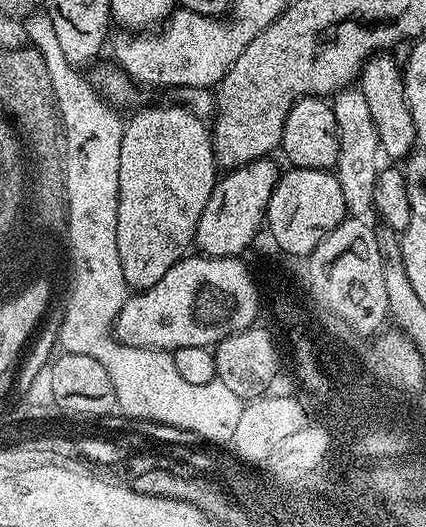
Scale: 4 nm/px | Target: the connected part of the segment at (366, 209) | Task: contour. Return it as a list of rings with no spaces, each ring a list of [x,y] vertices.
[[[359,87],[340,90],[331,98],[330,104],[340,136],[340,150],[334,172],[342,187],[342,199],[353,218],[367,218],[373,212],[374,187],[382,168],[382,150],[376,124],[366,104],[366,95],[362,95]]]

